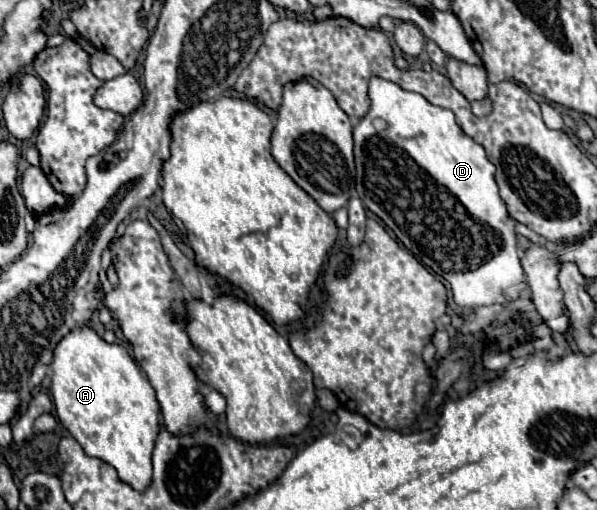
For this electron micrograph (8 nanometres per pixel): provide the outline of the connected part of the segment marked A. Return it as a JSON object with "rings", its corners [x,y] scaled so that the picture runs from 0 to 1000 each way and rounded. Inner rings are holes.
{"rings":[[[137,637],[97,669],[84,724],[84,771],[101,829],[151,896],[184,908],[204,943],[238,963],[255,931],[251,884],[268,837],[268,798],[228,708],[204,676],[178,673],[157,645]]]}

